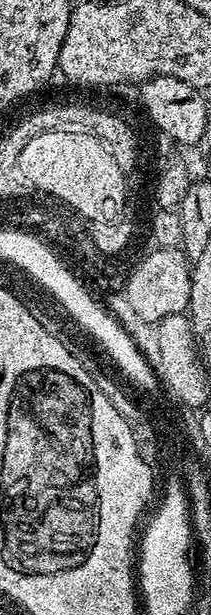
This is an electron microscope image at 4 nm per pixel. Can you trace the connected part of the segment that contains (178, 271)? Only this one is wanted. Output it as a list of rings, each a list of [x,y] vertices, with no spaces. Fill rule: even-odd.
[[[154,248],[123,281],[119,293],[109,297],[108,308],[114,317],[120,312],[132,312],[140,324],[148,324],[148,332],[156,332],[156,325],[170,313],[185,313],[192,289],[191,265],[183,249]]]

